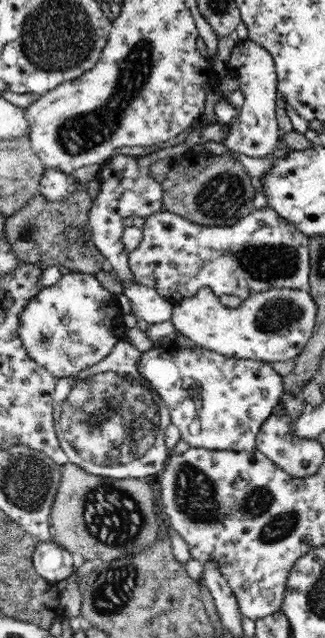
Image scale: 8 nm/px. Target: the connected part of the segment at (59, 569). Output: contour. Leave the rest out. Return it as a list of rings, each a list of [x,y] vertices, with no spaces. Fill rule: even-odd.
[[[38,542],[32,560],[35,571],[50,582],[64,580],[74,572],[72,553],[53,542]]]

